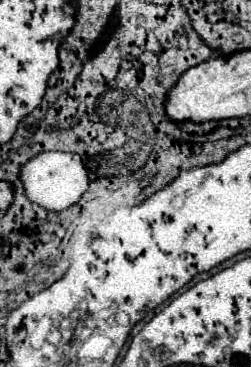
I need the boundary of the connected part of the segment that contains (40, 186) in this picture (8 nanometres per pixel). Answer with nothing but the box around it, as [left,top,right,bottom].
[20,151,90,211]

